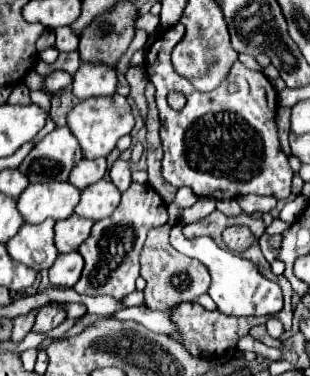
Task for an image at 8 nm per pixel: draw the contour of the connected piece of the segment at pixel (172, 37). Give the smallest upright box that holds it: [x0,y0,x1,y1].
[146,24,292,200]

